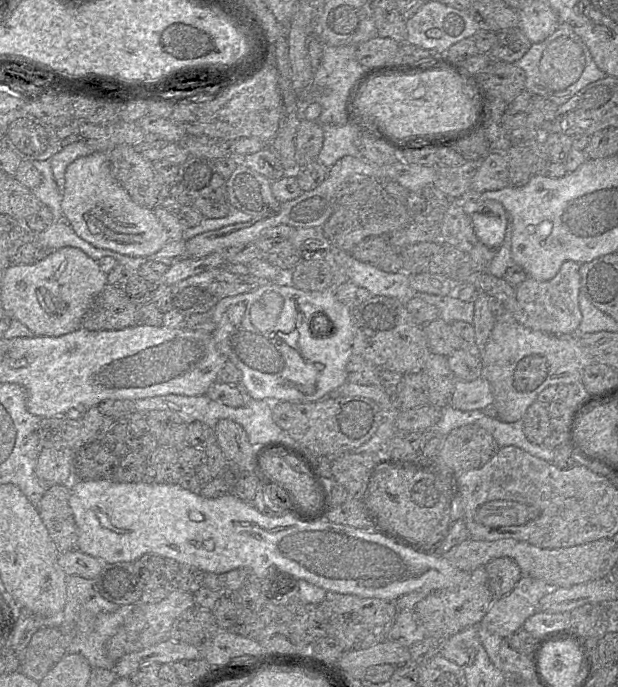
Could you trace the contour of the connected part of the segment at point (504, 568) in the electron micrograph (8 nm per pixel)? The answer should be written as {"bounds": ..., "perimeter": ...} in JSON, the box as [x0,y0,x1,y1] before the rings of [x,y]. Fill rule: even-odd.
{"bounds":[485,557,523,599],"perimeter":[[[509,557],[491,560],[485,566],[488,587],[494,599],[507,595],[523,576],[518,564]]]}

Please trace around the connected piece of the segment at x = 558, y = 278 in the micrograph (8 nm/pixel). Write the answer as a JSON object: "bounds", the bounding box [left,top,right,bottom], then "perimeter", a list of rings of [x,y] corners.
{"bounds":[511,261,582,335],"perimeter":[[[565,261],[557,275],[549,281],[528,278],[516,286],[515,308],[511,314],[519,324],[534,330],[561,335],[578,331],[582,314],[579,307],[580,264]]]}

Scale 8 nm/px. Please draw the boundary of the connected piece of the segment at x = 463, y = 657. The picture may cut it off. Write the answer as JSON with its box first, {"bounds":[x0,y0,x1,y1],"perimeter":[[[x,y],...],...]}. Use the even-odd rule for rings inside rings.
{"bounds":[440,626,480,667],"perimeter":[[[471,626],[442,640],[440,654],[460,667],[467,667],[473,664],[480,645],[478,626]]]}

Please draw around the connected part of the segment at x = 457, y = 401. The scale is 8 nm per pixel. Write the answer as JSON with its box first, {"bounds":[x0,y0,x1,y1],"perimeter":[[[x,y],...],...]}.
{"bounds":[450,376,492,411],"perimeter":[[[483,376],[472,381],[456,381],[450,406],[462,411],[470,411],[482,410],[492,403],[491,385]]]}

